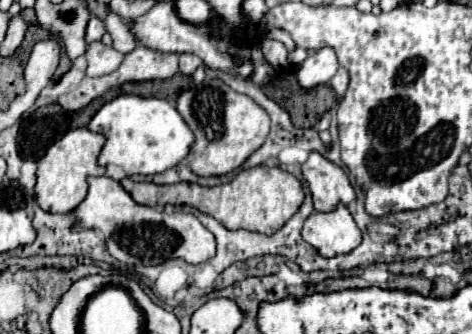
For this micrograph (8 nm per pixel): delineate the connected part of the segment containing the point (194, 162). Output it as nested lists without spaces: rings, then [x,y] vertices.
[[[219,78],[205,80],[201,86],[191,86],[191,88],[183,90],[177,96],[177,112],[181,114],[185,124],[195,134],[195,144],[191,146],[191,150],[187,154],[187,164],[197,176],[221,176],[221,174],[227,174],[227,172],[239,168],[265,142],[265,138],[269,134],[269,114],[265,114],[265,110],[261,106],[257,106],[257,102],[253,102],[253,98],[231,90]]]

